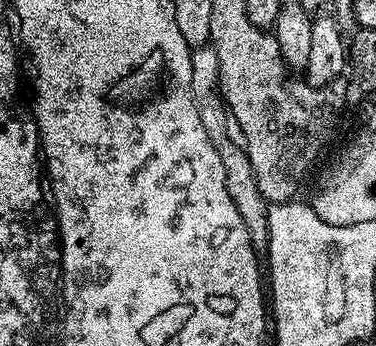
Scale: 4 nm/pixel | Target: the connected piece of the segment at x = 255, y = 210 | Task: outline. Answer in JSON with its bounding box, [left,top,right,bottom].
[192,44,270,251]

